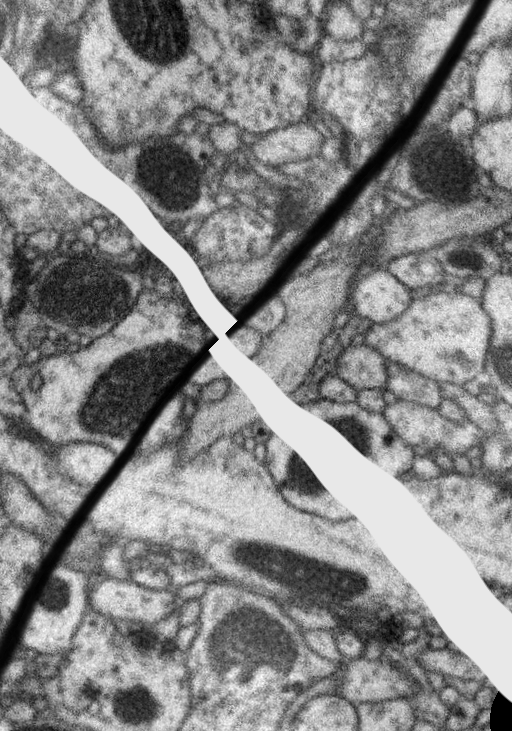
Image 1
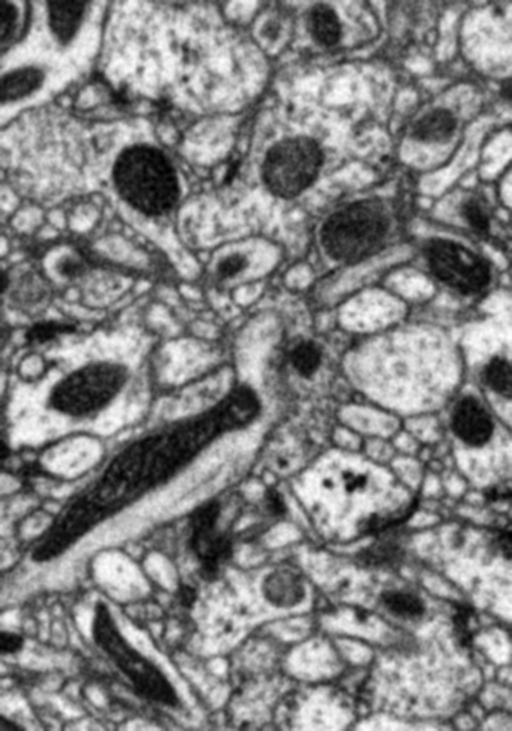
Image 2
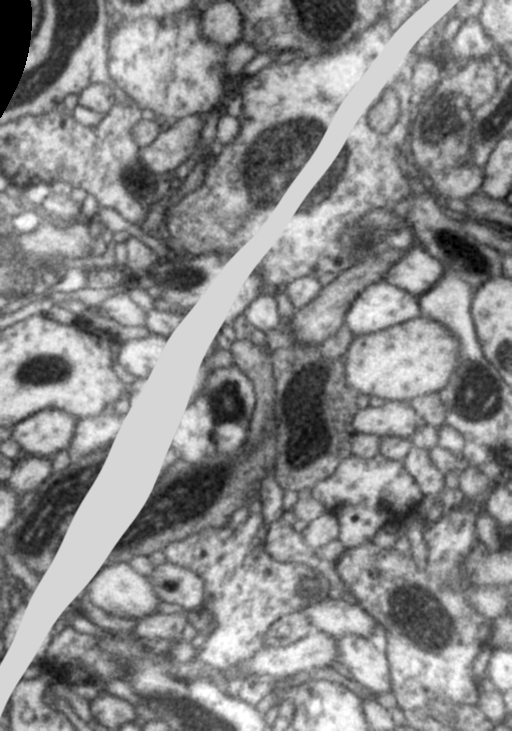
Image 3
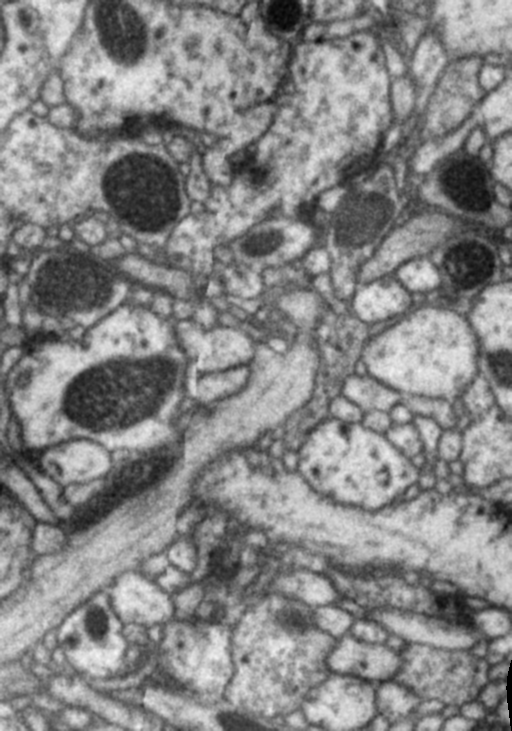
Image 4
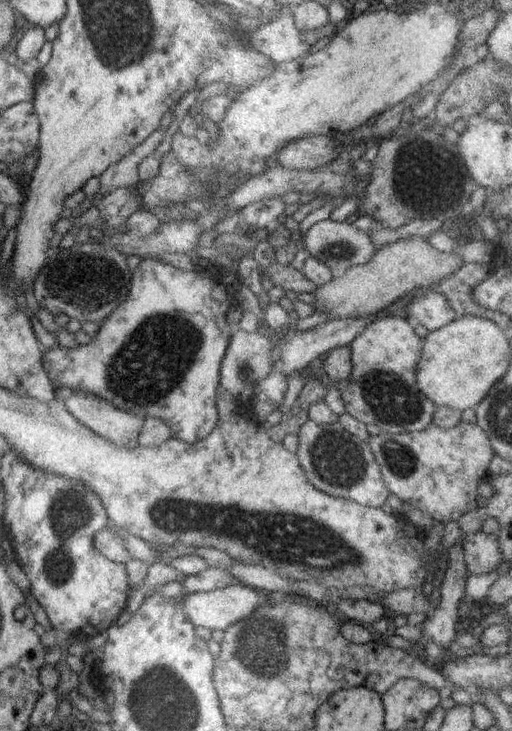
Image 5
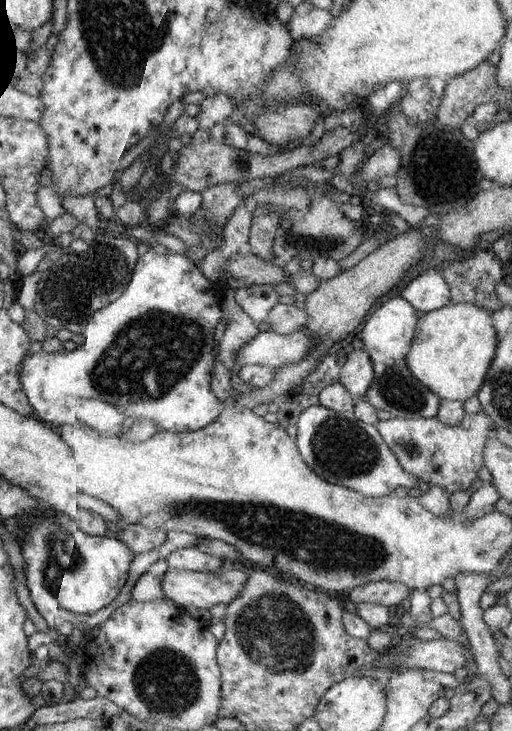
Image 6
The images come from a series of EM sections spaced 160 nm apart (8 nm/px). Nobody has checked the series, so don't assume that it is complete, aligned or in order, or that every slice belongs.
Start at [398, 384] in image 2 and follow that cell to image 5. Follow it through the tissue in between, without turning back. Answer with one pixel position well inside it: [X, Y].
[462, 362]

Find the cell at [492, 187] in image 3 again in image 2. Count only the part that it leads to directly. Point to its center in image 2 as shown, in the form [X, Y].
[501, 149]

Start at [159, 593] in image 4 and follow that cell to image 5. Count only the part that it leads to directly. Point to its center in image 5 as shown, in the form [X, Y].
[219, 609]

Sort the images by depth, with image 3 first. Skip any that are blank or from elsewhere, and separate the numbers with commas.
3, 2, 4, 1, 6, 5

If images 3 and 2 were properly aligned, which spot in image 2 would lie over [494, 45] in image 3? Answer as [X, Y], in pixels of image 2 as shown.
[480, 63]

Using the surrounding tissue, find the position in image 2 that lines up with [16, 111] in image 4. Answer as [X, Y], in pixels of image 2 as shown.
[27, 92]

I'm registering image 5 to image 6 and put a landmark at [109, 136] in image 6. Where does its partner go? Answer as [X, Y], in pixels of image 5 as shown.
[109, 119]

